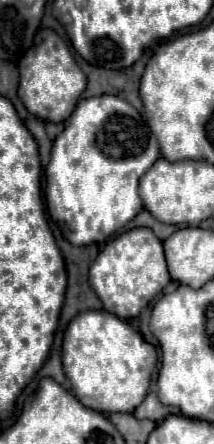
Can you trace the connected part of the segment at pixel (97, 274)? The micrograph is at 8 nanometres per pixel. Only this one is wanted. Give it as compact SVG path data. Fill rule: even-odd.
M137 227L125 231L123 235L115 237L107 247L97 255L89 269L89 285L99 295L103 309L113 311L113 315L121 319L137 317L137 313L171 281L163 245L155 237L155 233L147 227Z

